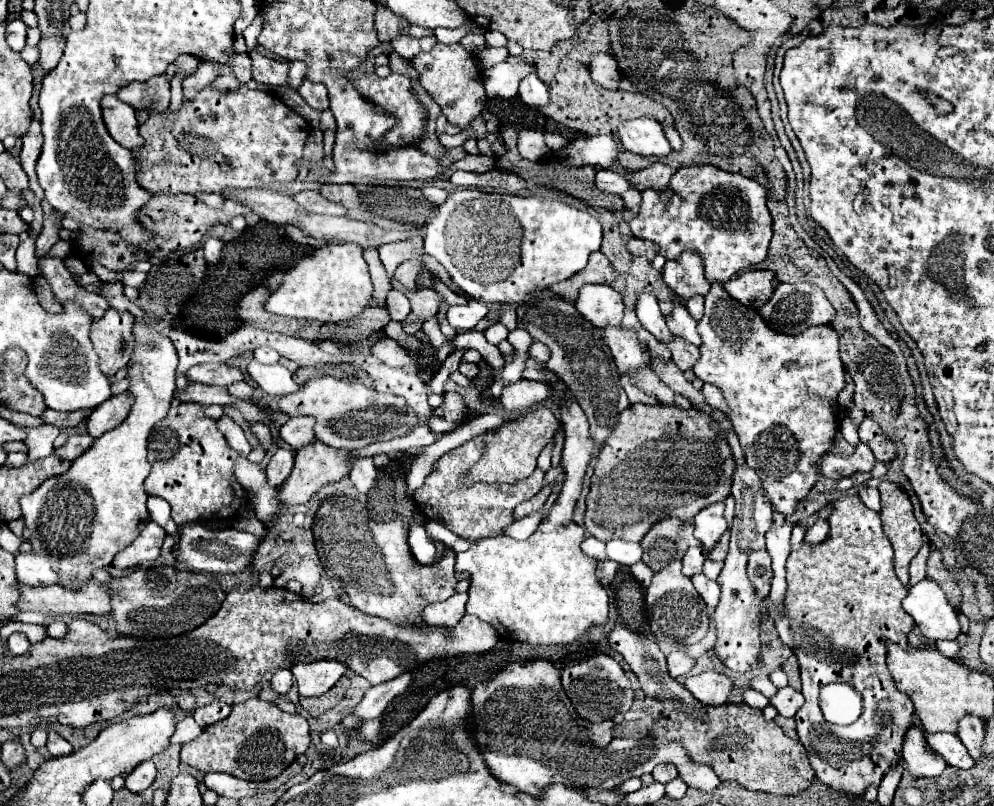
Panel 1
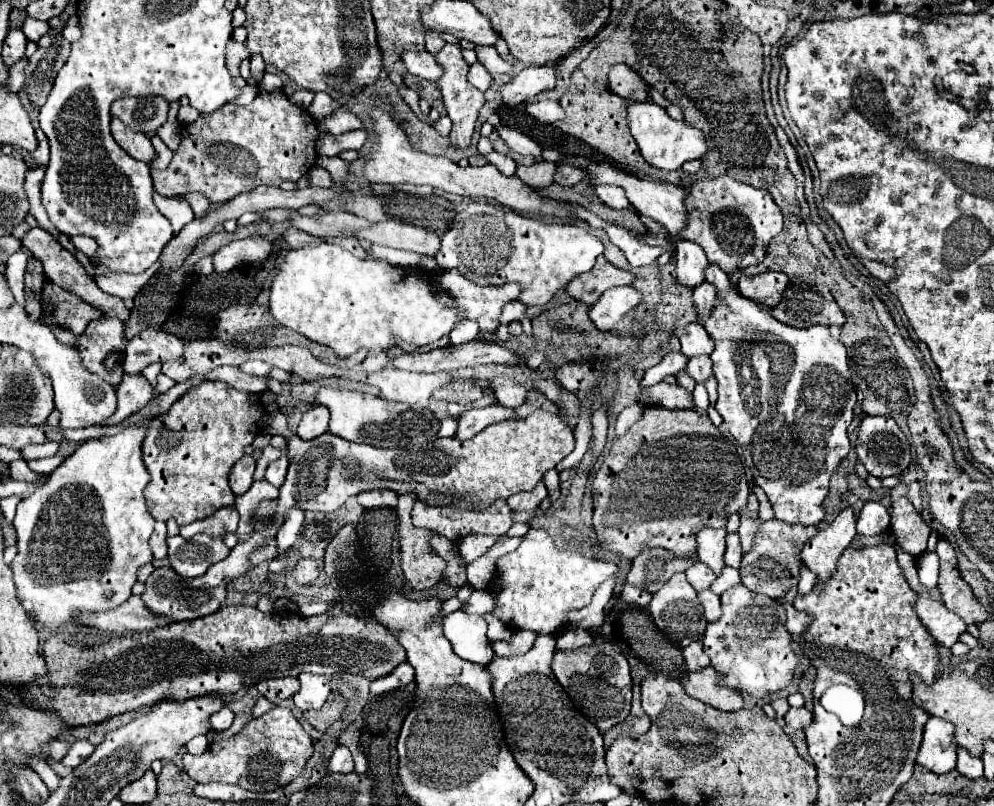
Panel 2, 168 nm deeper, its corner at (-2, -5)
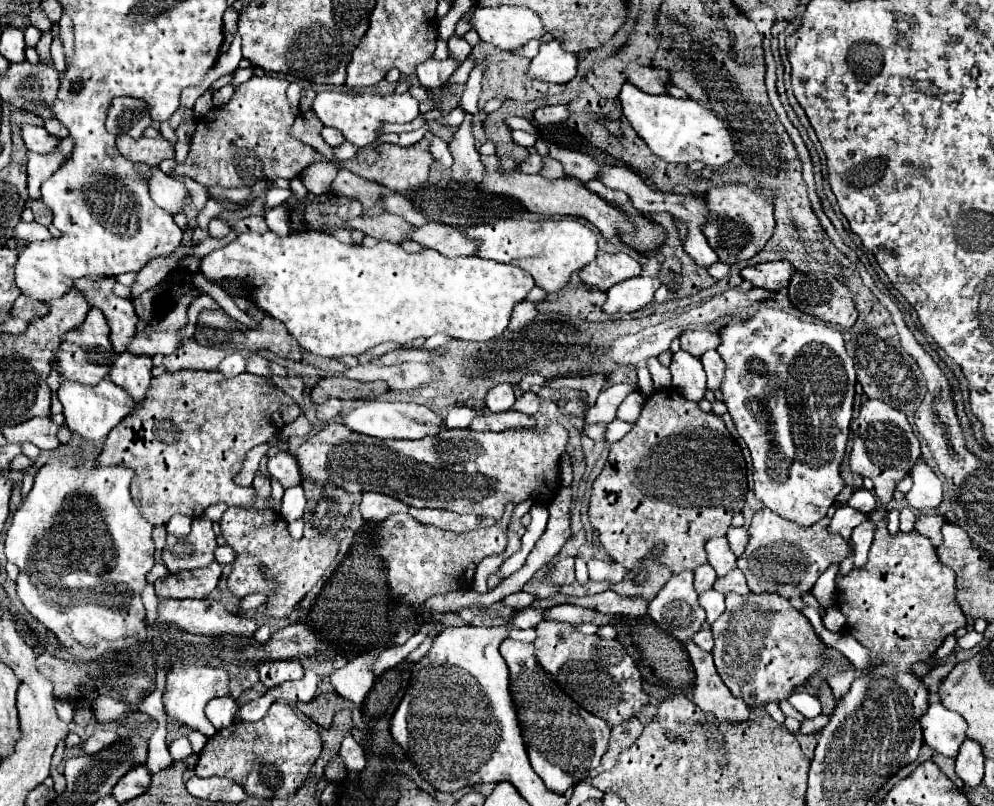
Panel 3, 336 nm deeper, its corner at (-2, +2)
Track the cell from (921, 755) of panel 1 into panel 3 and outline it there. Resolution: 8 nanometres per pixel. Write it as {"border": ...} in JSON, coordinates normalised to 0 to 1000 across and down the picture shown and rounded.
{"border":[[[940,871],[928,888],[926,901],[930,908],[930,921],[940,933],[962,940],[964,928],[972,916],[972,893],[966,886],[952,881],[946,871]]]}

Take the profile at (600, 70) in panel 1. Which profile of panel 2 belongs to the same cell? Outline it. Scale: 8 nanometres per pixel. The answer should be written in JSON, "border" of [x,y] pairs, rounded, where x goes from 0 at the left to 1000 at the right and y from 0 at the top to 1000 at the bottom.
{"border":[[[618,81],[612,91],[614,113],[628,123],[636,125],[652,125],[652,105],[648,98],[632,81]]]}

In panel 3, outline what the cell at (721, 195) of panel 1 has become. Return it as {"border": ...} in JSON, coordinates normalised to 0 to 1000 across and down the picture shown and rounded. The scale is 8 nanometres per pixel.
{"border":[[[746,228],[718,231],[710,238],[710,258],[714,263],[710,266],[710,278],[706,278],[706,288],[722,315],[724,325],[732,330],[763,315],[781,285],[779,246],[763,241]]]}

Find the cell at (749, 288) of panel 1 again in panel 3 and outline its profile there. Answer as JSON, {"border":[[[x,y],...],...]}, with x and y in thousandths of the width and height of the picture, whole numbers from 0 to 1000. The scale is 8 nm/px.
{"border":[[[785,323],[785,325],[773,325],[773,328],[763,328],[757,333],[748,333],[744,342],[753,347],[761,357],[769,357],[775,362],[785,362],[787,357],[793,355],[795,342],[799,333],[795,325]]]}

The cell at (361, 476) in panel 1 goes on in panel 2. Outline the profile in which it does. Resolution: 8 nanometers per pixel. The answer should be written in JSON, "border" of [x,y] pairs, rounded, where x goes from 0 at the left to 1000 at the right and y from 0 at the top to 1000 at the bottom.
{"border":[[[366,609],[360,614],[360,624],[366,632],[398,632],[400,629],[400,614],[396,609]]]}

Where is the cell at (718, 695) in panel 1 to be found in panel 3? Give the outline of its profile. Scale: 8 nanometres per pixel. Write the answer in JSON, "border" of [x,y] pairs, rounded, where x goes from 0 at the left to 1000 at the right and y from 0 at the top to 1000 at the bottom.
{"border":[[[696,794],[688,797],[700,841],[698,841],[698,851],[694,859],[696,871],[706,878],[708,883],[716,883],[726,893],[751,893],[755,888],[755,878],[748,873],[748,868],[744,864],[734,861],[732,851],[724,844],[718,821],[716,821],[716,811],[704,806]]]}

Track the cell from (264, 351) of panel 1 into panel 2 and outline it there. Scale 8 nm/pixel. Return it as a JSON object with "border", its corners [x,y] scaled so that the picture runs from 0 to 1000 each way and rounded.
{"border":[[[247,448],[247,450],[243,450],[241,455],[239,455],[243,463],[247,463],[247,465],[260,465],[260,468],[270,468],[270,463],[272,463],[272,453],[270,450],[266,450],[266,448]]]}

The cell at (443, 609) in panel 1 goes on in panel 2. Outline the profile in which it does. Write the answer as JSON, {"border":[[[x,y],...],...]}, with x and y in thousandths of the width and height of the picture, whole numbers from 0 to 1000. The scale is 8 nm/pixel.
{"border":[[[487,731],[485,733],[477,733],[475,743],[467,753],[469,761],[481,761],[481,763],[493,761],[493,756],[497,756],[497,741],[493,741],[493,736],[487,733]]]}

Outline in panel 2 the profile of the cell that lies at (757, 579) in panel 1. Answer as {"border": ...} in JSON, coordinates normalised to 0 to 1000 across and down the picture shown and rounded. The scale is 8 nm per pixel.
{"border":[[[781,644],[767,646],[763,661],[759,664],[757,681],[746,691],[746,701],[744,701],[746,723],[759,736],[767,736],[777,743],[787,743],[797,728],[803,726],[805,718],[807,694],[805,694],[805,679],[801,674],[811,674],[821,664],[823,664],[823,654],[795,651]]]}

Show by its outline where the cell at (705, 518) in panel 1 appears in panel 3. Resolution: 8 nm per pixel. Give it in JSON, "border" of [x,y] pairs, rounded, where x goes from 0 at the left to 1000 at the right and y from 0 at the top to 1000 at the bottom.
{"border":[[[718,665],[710,672],[710,687],[712,700],[720,707],[722,715],[728,715],[736,705],[740,705],[740,690],[736,687],[732,670],[728,665]]]}

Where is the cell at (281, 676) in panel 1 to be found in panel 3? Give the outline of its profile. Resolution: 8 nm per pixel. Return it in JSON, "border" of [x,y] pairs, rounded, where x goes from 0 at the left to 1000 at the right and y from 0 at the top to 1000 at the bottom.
{"border":[[[292,819],[292,821],[266,821],[260,824],[260,836],[262,836],[262,846],[272,856],[278,854],[286,846],[294,846],[294,844],[302,844],[306,836],[306,829],[300,819]]]}

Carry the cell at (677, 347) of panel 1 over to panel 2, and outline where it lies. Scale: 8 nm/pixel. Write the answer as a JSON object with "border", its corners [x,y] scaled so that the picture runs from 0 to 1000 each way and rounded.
{"border":[[[712,440],[704,443],[694,443],[690,463],[700,473],[700,475],[710,475],[716,468],[716,448]]]}

